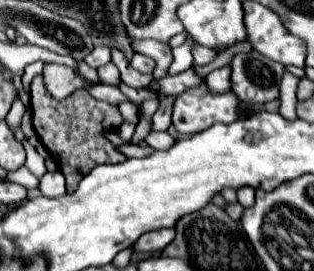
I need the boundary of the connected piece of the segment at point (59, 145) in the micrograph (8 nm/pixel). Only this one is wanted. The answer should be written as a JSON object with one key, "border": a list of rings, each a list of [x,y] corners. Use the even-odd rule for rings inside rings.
{"border":[[[37,76],[31,84],[31,108],[33,108],[33,128],[39,134],[45,148],[55,158],[59,172],[65,176],[69,194],[75,192],[81,178],[87,176],[95,166],[119,164],[127,160],[103,136],[105,130],[115,130],[123,124],[119,110],[107,102],[95,100],[87,90],[81,90],[81,96],[69,96],[59,102],[45,92],[43,76]]]}

